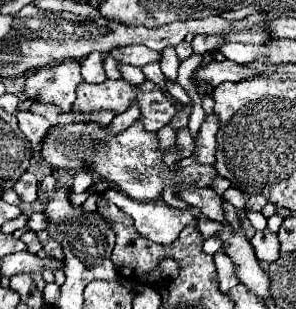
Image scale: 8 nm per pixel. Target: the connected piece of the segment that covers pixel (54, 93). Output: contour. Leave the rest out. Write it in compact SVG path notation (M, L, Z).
M75 60L35 70L23 88L23 96L33 102L55 104L61 112L69 112L75 102L75 88L81 82L79 64Z

